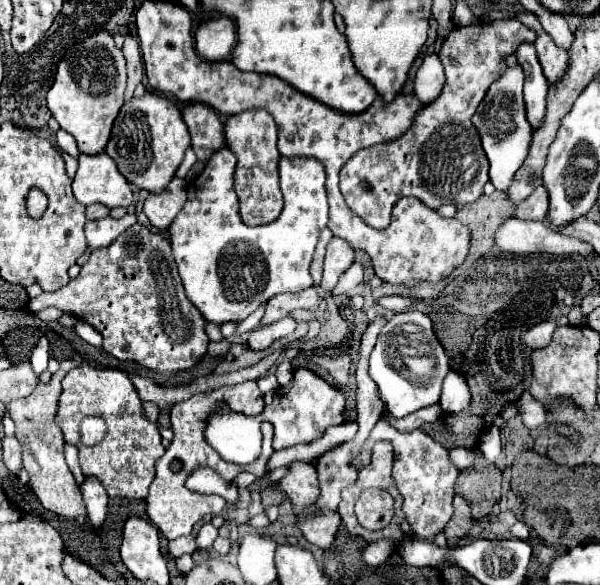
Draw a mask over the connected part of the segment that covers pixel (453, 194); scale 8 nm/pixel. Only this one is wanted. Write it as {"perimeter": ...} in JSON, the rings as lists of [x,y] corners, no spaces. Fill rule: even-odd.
{"perimeter":[[[515,20],[453,26],[439,52],[447,76],[439,98],[415,116],[407,134],[393,142],[361,150],[343,166],[339,186],[347,206],[365,224],[383,230],[389,224],[391,208],[401,196],[415,196],[429,208],[451,202],[455,206],[475,202],[489,180],[489,162],[471,118],[491,82],[499,80],[503,70],[507,70],[505,58],[513,54],[519,44],[535,42],[535,38],[535,30]]]}

